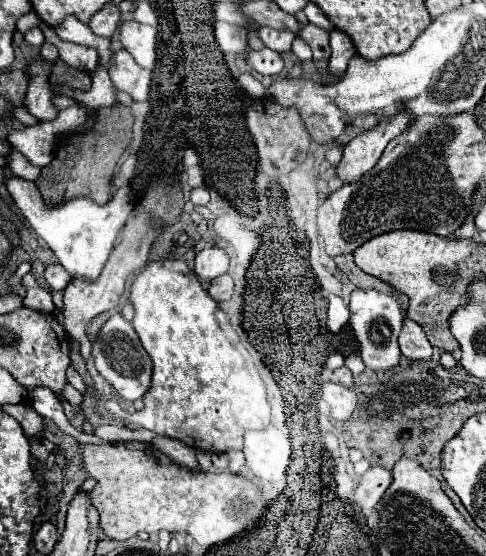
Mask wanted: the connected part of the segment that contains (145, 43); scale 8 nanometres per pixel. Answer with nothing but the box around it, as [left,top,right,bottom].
[121,17,158,82]

